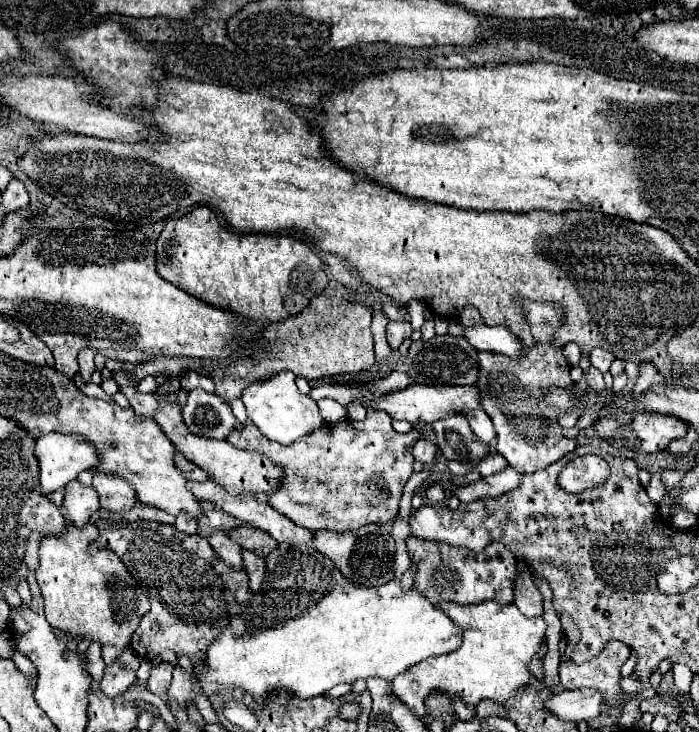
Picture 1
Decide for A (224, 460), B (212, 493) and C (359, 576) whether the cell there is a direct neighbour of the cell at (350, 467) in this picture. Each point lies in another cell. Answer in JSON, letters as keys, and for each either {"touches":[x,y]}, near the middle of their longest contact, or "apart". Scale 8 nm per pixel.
{"A":{"touches":[262,455]},"B":{"touches":[285,515]},"C":{"touches":[351,529]}}

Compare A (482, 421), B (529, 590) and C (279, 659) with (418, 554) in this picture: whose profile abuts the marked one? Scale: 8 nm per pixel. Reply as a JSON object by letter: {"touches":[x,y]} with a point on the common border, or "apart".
{"A":"apart","B":{"touches":[515,580]},"C":{"touches":[424,595]}}

